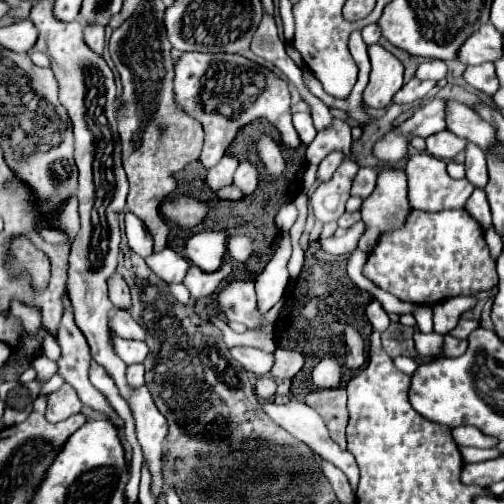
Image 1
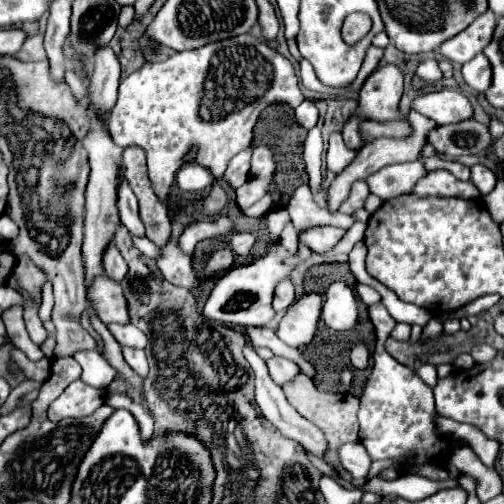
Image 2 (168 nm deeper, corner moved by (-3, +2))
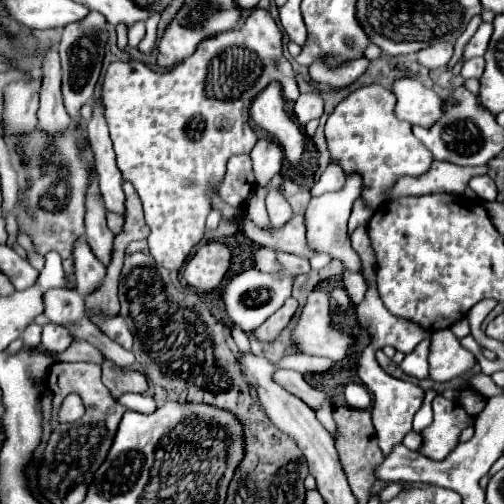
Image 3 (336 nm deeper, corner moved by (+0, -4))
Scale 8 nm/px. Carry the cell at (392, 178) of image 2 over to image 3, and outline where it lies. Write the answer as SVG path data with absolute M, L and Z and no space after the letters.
M434 162L428 174L422 176L404 176L400 178L394 188L390 190L388 198L398 198L398 196L422 196L422 194L432 194L432 192L448 192L448 194L464 194L468 182L474 176L484 176L488 174L490 166L478 166L478 168L462 168L450 162Z

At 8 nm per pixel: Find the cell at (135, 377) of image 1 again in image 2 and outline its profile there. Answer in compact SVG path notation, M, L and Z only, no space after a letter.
M123 348L123 358L127 360L127 364L139 374L139 376L147 376L149 368L147 368L147 360L145 360L145 352L143 350L135 350L135 348Z

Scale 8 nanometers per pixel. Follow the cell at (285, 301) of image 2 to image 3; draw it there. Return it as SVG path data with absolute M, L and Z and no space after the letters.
M288 298L286 304L276 314L272 314L262 326L252 330L252 336L258 342L274 342L282 334L282 330L288 326L296 310L298 310L298 302L294 298Z

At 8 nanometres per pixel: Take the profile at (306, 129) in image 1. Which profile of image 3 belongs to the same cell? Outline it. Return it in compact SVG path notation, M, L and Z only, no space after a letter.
M306 92L306 94L300 94L300 98L296 100L294 114L296 114L300 124L306 124L312 118L320 118L322 116L322 108L324 108L322 96L316 94L316 92Z

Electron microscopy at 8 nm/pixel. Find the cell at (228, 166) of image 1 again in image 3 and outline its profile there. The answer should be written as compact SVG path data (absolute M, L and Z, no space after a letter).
M248 154L232 156L226 164L226 174L220 182L220 198L230 206L242 206L250 192L256 188L252 174L252 160Z

